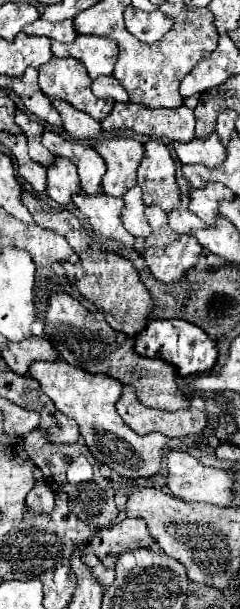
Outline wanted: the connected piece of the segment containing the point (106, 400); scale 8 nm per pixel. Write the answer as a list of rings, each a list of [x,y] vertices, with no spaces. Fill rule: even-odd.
[[[61,359],[31,363],[29,375],[39,381],[43,393],[55,403],[57,411],[77,421],[85,445],[99,463],[109,465],[121,477],[129,479],[151,477],[161,471],[161,459],[169,439],[165,435],[137,435],[131,427],[123,423],[119,413],[115,411],[115,403],[121,395],[121,383],[117,383],[117,379],[87,373],[81,367],[69,365]]]

